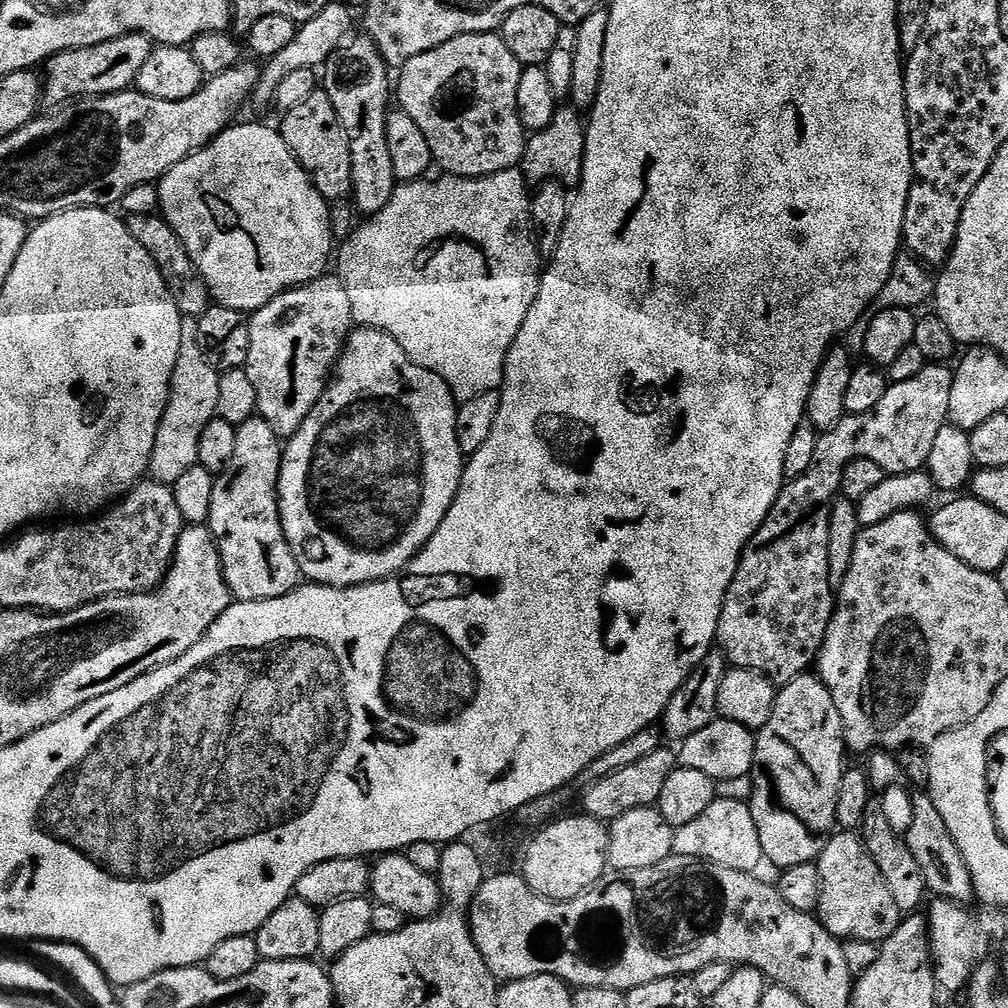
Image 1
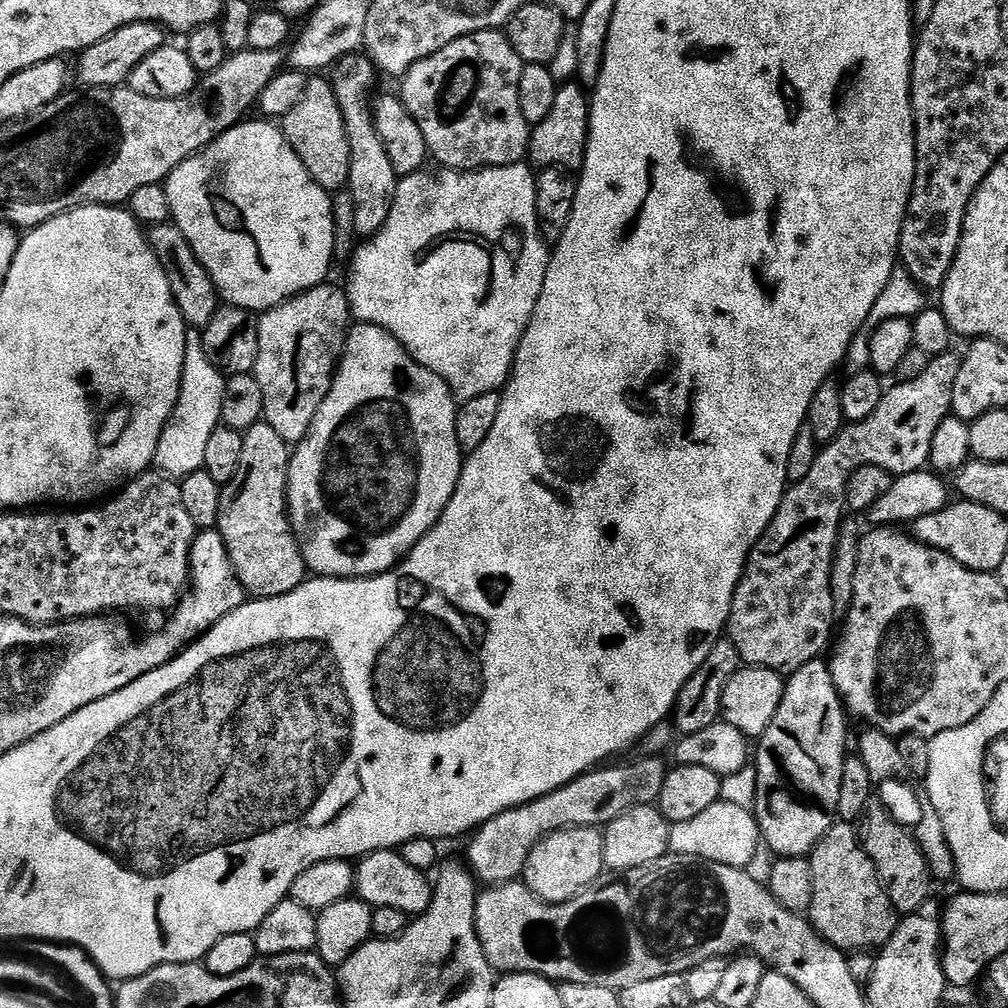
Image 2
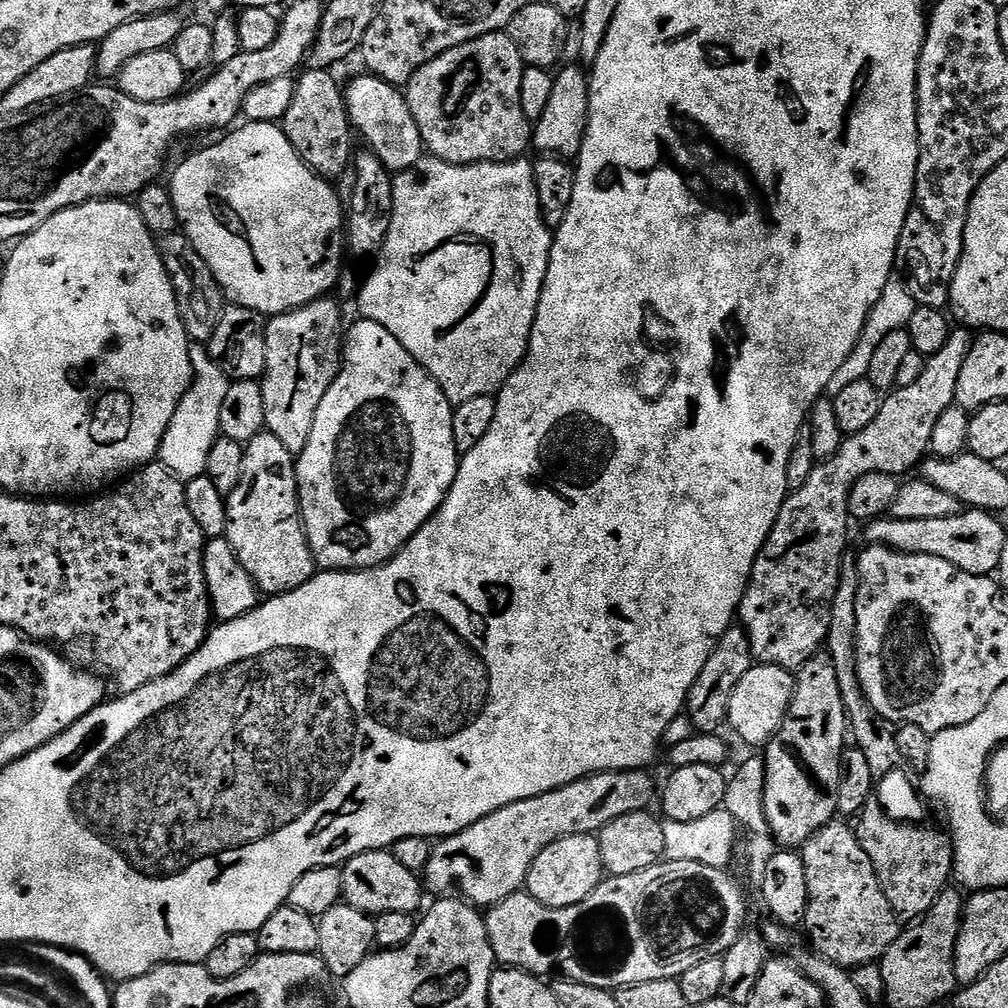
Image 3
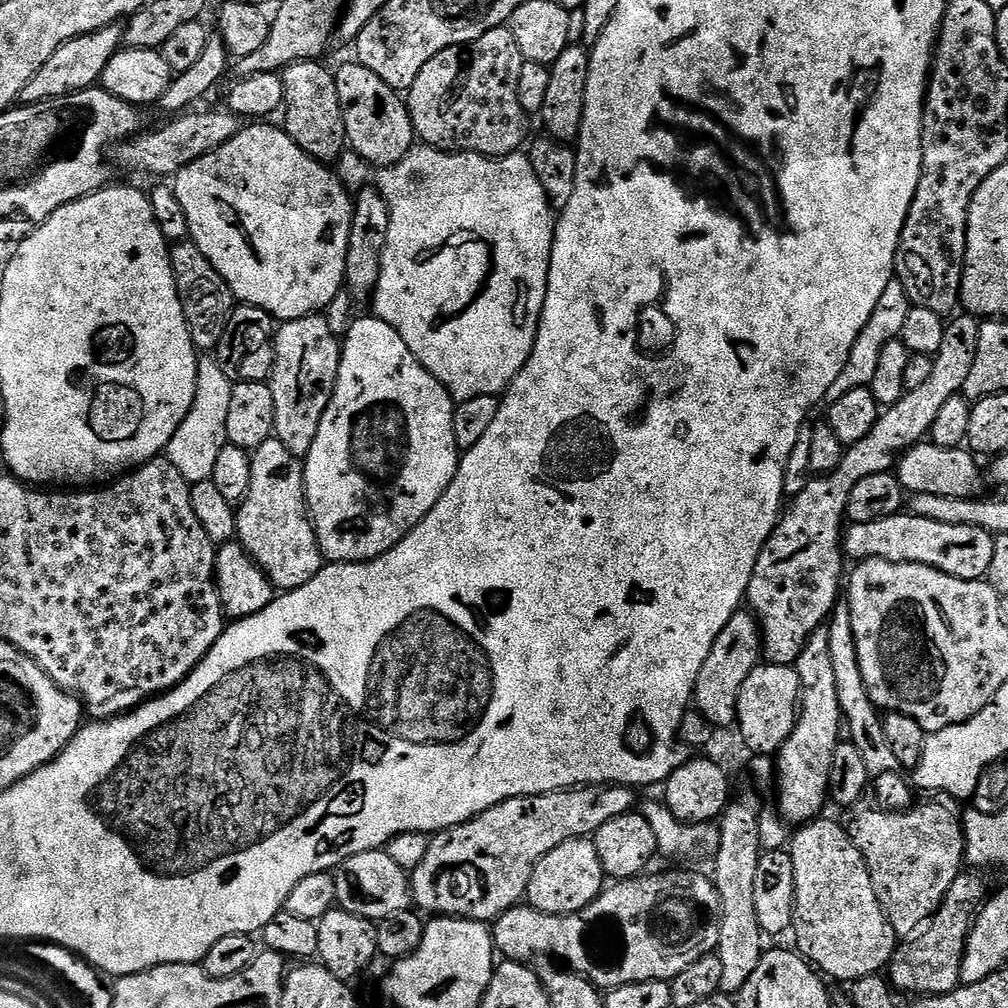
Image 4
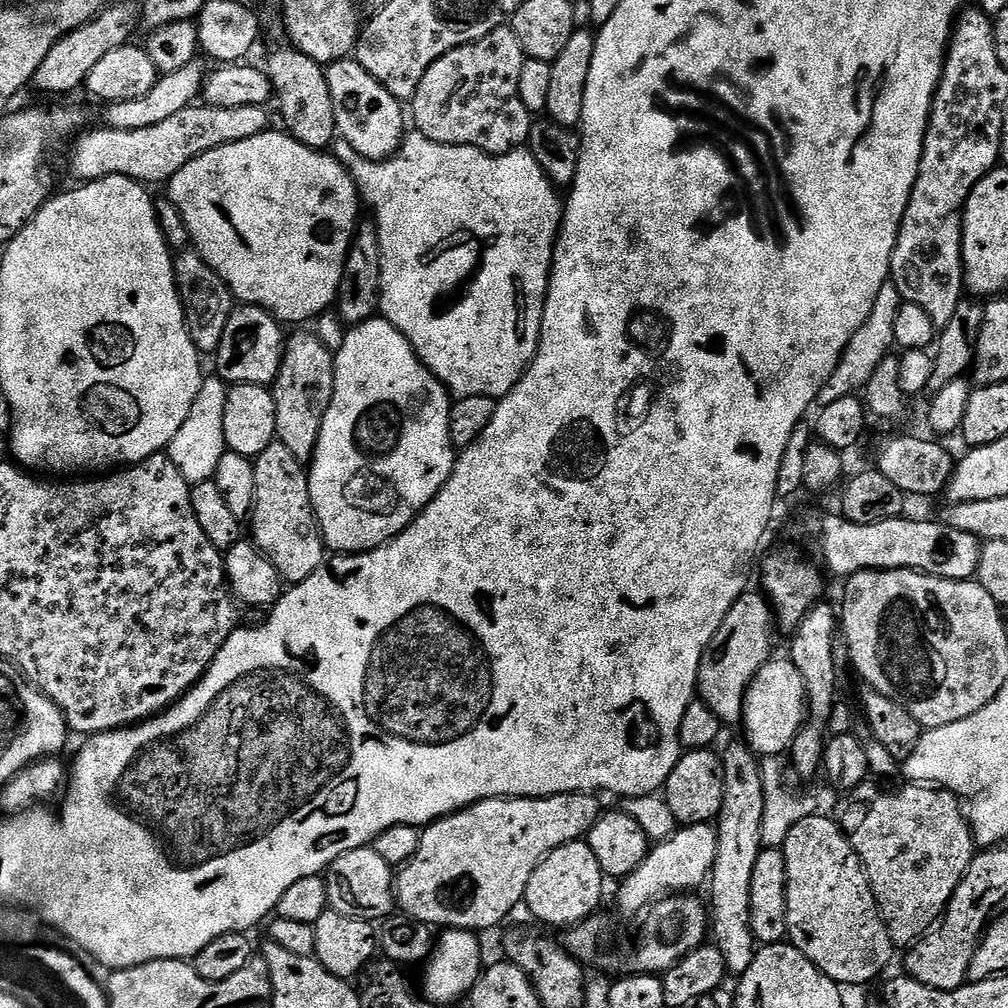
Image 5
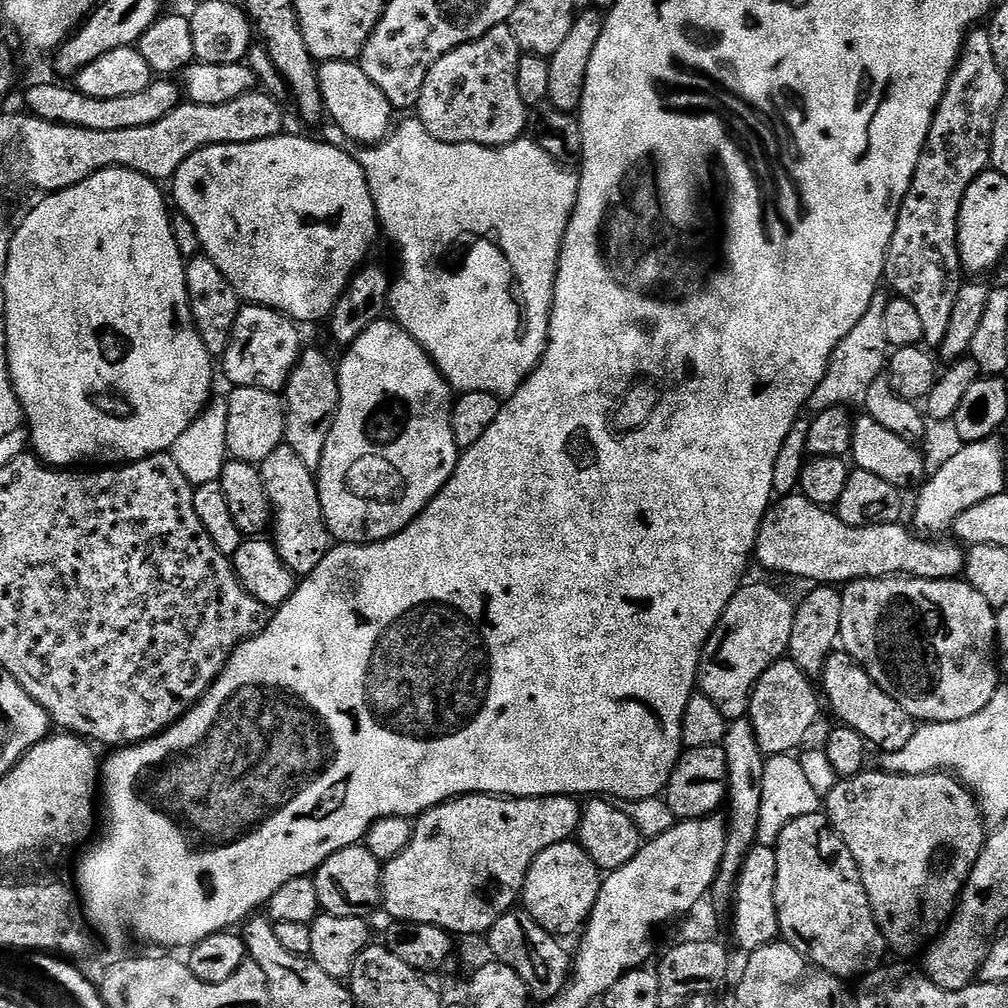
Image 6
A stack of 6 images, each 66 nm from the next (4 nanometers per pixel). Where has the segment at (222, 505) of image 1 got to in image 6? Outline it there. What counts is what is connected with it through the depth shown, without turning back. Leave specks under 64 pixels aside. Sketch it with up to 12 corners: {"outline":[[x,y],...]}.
{"outline":[[280,444],[258,467],[270,532],[295,576],[334,546],[316,477]]}

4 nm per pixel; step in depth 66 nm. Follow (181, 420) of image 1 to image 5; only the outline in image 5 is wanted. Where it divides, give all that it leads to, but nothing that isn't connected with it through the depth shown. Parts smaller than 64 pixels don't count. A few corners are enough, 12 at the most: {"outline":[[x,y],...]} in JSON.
{"outline":[[205,379],[166,449],[189,485],[213,479],[228,446],[229,385]]}

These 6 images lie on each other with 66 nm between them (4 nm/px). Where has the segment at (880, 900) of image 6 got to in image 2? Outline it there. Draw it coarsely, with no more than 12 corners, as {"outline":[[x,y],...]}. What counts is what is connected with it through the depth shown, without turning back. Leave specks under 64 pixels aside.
{"outline":[[878,798],[860,844],[900,914],[929,903],[933,870]]}

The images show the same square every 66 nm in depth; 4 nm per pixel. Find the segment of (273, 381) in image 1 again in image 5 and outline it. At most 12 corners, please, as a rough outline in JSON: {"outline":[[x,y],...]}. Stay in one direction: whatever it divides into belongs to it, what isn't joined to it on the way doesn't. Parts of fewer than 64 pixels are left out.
{"outline":[[289,335],[276,438],[308,462],[334,394],[333,349]]}

